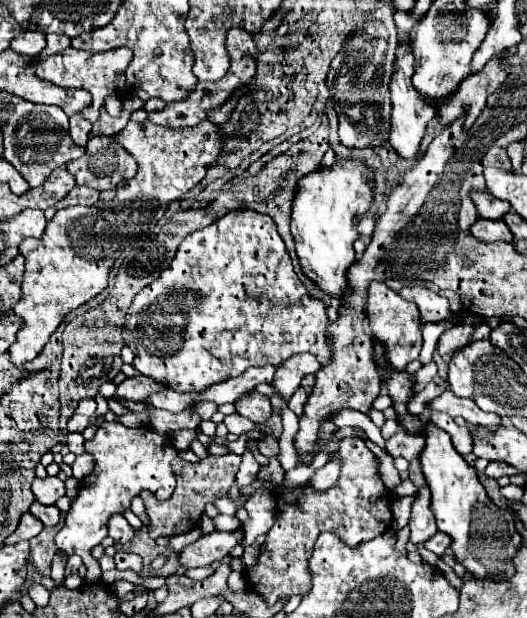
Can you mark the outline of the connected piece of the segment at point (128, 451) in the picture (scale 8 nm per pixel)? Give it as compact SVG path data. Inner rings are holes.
M127 429L119 439L119 449L105 449L105 465L95 465L93 473L81 481L79 495L71 501L71 509L65 517L65 527L55 537L55 543L67 555L79 555L87 568L86 579L93 583L102 575L98 561L92 557L91 549L107 537L107 521L111 515L131 509L131 499L145 489L173 489L171 461L177 455L171 437L159 435L153 429Z

